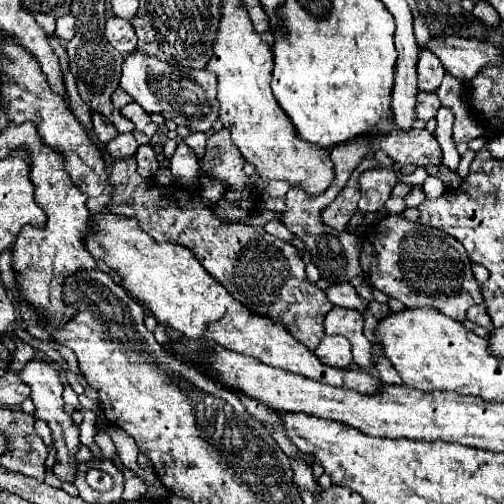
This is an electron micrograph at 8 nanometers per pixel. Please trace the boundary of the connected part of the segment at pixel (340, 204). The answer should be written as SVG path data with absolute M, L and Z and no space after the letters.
M355 179L335 197L335 201L331 205L327 205L321 211L323 223L327 223L333 229L343 231L345 225L349 223L349 219L355 215L357 211L357 201L359 201L359 187L355 183Z

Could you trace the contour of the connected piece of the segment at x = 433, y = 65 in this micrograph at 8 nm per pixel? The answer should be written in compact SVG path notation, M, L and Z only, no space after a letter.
M421 49L419 61L417 61L417 85L421 91L435 91L441 85L441 79L445 75L443 63L429 51Z

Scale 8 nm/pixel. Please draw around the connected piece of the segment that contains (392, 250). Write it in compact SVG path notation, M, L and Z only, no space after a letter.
M387 215L369 227L361 249L361 269L369 275L369 283L375 289L383 291L387 297L399 299L405 307L435 307L459 323L465 321L469 307L483 303L483 295L479 283L473 277L465 247L455 237L421 223L407 221L403 215Z

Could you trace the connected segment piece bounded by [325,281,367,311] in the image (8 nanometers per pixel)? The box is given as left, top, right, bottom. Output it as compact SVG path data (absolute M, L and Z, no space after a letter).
M343 281L343 283L333 283L327 287L327 297L329 301L333 301L335 305L341 305L341 307L355 307L357 311L363 311L367 307L367 301L363 297L357 295L357 291L353 289L353 285L349 281Z

